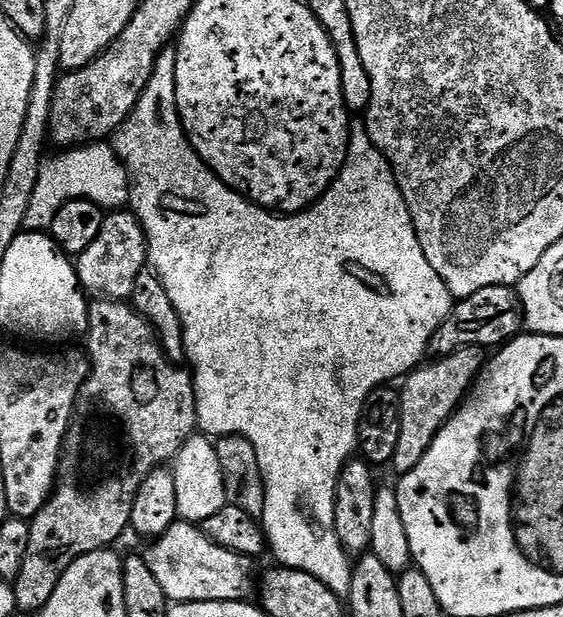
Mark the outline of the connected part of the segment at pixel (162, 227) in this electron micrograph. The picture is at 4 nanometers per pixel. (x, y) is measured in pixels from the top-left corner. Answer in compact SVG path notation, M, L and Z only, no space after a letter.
M172 47L161 51L154 63L154 75L150 75L150 83L146 83L134 111L114 134L114 148L120 156L120 162L128 168L130 209L140 220L144 238L148 241L147 264L159 277L162 287L166 287L166 295L170 295L170 303L174 303L174 311L178 311L178 319L182 323L184 355L196 388L196 424L199 432L212 439L238 435L254 443L266 491L262 524L267 548L280 560L277 562L283 568L306 571L314 575L318 583L326 583L326 587L330 587L330 591L337 593L340 598L347 598L352 586L354 565L342 543L338 543L338 531L334 527L334 507L340 472L358 449L358 427L364 401L375 389L387 386L395 377L403 378L425 360L424 352L429 352L432 336L450 316L454 304L451 291L438 271L430 267L422 251L422 243L416 234L408 204L396 176L392 174L390 163L380 154L378 147L374 147L365 122L353 120L348 139L348 158L344 160L332 186L313 205L309 205L303 213L287 215L260 208L216 176L189 143L176 106L176 50Z

